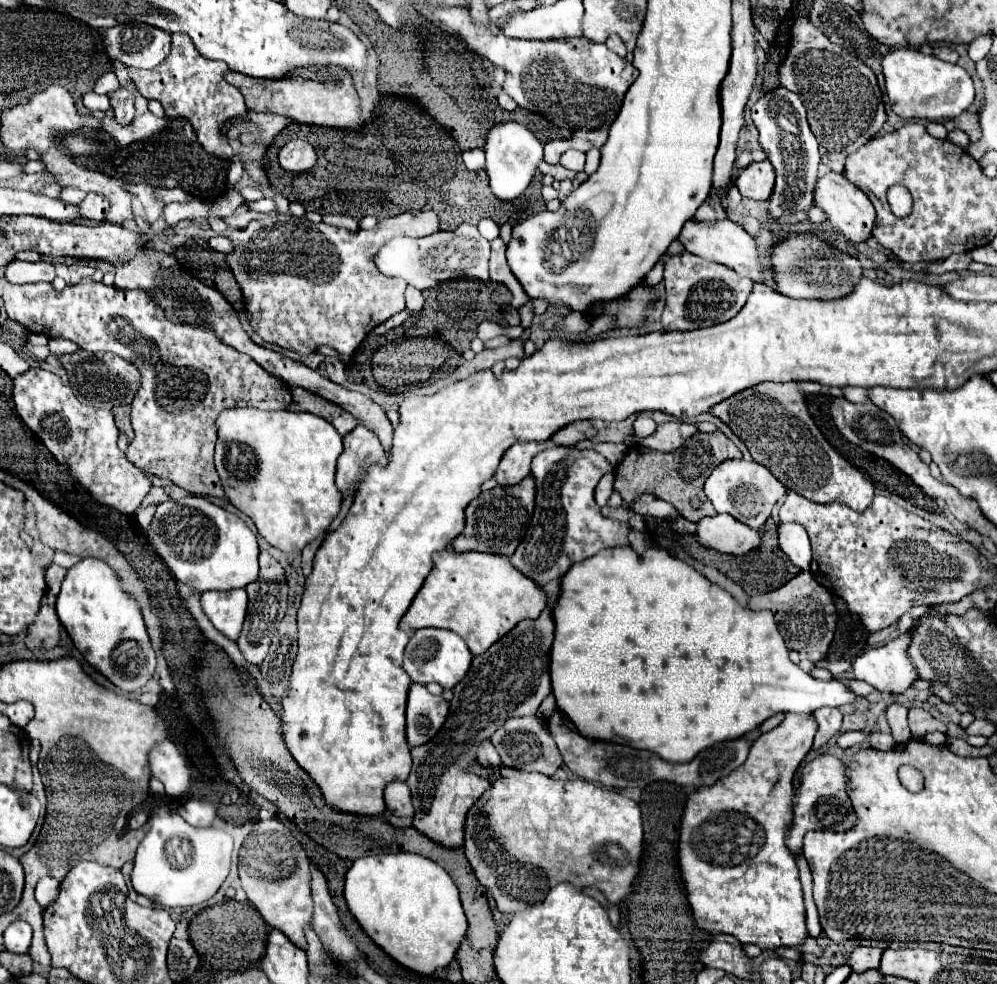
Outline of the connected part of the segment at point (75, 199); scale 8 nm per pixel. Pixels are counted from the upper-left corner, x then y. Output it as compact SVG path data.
M62 187L60 195L58 195L60 201L70 203L70 205L78 205L84 197L86 197L86 193L82 189L76 189L76 187Z

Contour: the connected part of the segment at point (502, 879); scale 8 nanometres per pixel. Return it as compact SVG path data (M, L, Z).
M477 760L470 764L471 771L477 775L489 780L492 786L486 790L480 801L484 801L482 805L474 805L470 811L468 811L468 819L466 819L466 841L464 841L464 853L466 853L466 859L470 861L480 885L484 885L494 901L496 901L496 907L500 913L514 913L514 909L518 905L528 905L528 903L536 903L536 901L542 901L544 899L544 875L548 879L548 889L556 887L558 883L572 883L576 887L598 887L606 899L610 903L620 903L624 897L628 897L630 893L630 887L632 887L632 881L634 877L638 875L638 865L640 865L640 855L642 855L642 823L640 823L640 809L638 805L616 793L616 791L610 791L610 789L602 789L598 785L592 785L590 781L582 781L582 779L574 779L574 781L556 781L552 777L546 777L546 775L540 775L540 773L528 773L528 771L516 771L512 767L501 766L499 769L500 776L496 777L495 772L492 769L483 767Z

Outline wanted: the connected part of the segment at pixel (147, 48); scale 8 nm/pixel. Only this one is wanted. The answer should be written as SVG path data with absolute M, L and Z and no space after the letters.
M124 23L106 29L104 51L126 67L152 69L170 53L170 35L146 23Z

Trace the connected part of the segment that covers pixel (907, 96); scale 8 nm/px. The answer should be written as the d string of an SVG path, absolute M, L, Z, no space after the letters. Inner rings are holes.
M918 49L888 51L882 57L882 73L892 111L902 119L954 119L974 101L974 83L960 65L944 63Z

